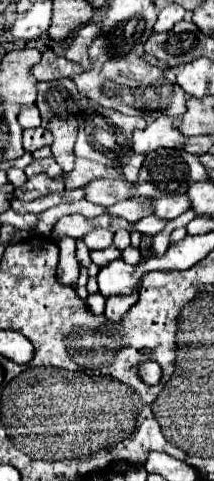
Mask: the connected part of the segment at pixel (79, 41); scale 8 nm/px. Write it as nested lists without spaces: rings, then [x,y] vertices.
[[[88,23],[84,27],[80,27],[72,39],[72,43],[68,45],[64,57],[82,65],[86,71],[92,67],[90,57],[88,57],[88,47],[90,43],[100,35],[100,27],[94,27],[94,23]]]

